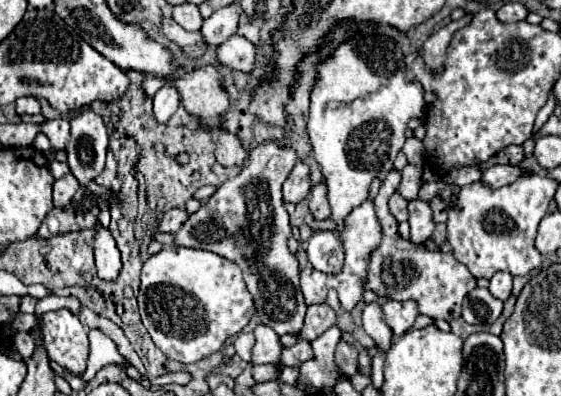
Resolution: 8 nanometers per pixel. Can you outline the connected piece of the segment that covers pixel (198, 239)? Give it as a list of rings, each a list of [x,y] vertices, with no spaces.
[[[265,141],[257,145],[249,153],[241,173],[219,185],[209,201],[205,201],[197,213],[189,215],[189,219],[173,235],[175,245],[179,247],[213,251],[239,263],[247,289],[255,299],[261,323],[267,323],[279,335],[299,331],[307,311],[303,293],[299,291],[299,263],[287,249],[287,239],[291,235],[289,215],[279,195],[281,185],[297,159],[297,151],[283,147],[279,141]]]

